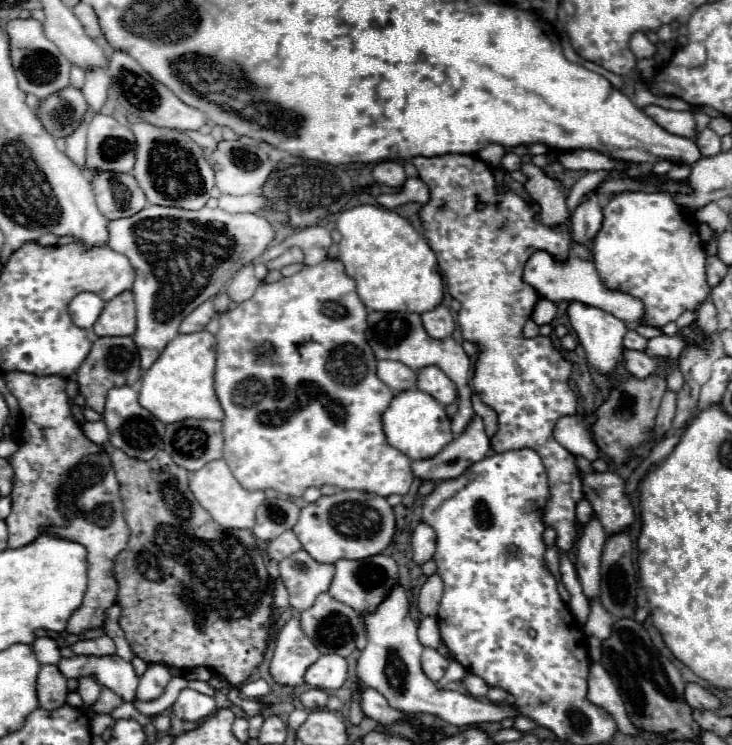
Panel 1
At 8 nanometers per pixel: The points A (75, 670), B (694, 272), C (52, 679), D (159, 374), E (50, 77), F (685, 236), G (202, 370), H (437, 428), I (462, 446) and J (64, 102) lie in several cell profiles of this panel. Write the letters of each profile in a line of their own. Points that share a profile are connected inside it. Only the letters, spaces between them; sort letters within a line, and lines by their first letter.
A
B F
C
D G
E
H
I
J

